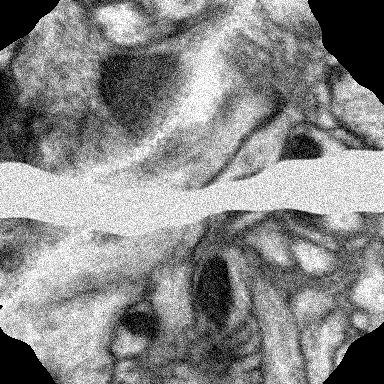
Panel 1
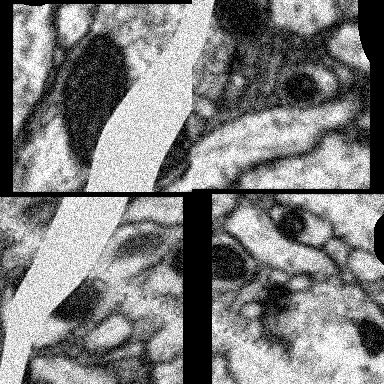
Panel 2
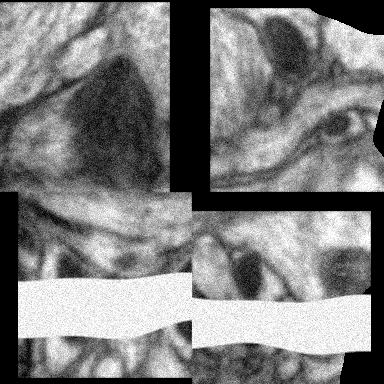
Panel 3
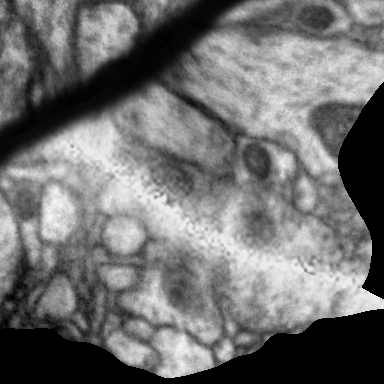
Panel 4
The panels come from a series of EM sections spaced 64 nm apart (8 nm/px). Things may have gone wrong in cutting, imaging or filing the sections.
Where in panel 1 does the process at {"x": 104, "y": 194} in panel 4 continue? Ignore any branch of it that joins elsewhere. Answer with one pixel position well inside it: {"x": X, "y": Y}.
{"x": 268, "y": 242}

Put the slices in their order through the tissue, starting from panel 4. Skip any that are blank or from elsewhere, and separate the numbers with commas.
4, 3, 1, 2

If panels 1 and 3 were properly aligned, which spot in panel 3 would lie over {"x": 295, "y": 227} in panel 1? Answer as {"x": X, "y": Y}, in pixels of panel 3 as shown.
{"x": 100, "y": 348}

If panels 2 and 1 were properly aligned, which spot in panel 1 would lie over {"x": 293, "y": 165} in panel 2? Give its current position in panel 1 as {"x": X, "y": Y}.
{"x": 61, "y": 315}

